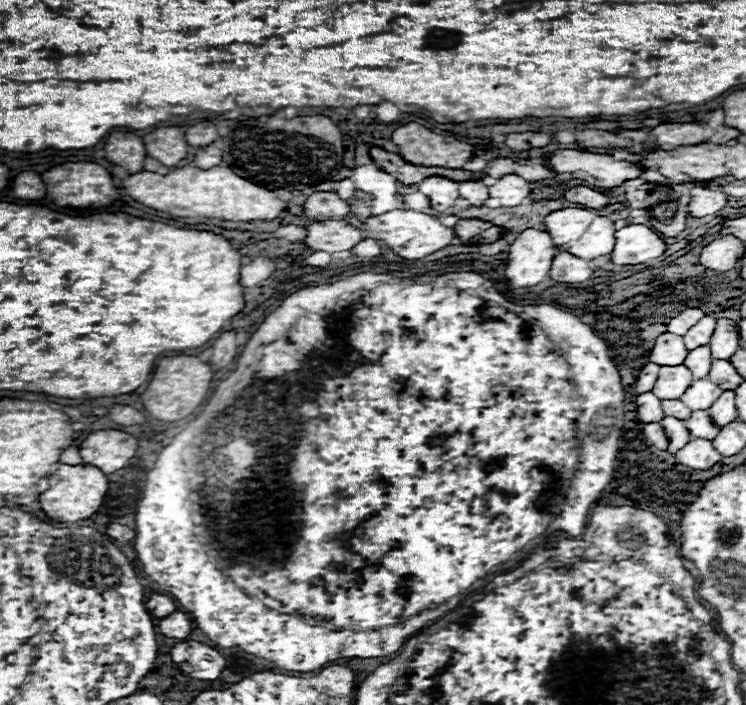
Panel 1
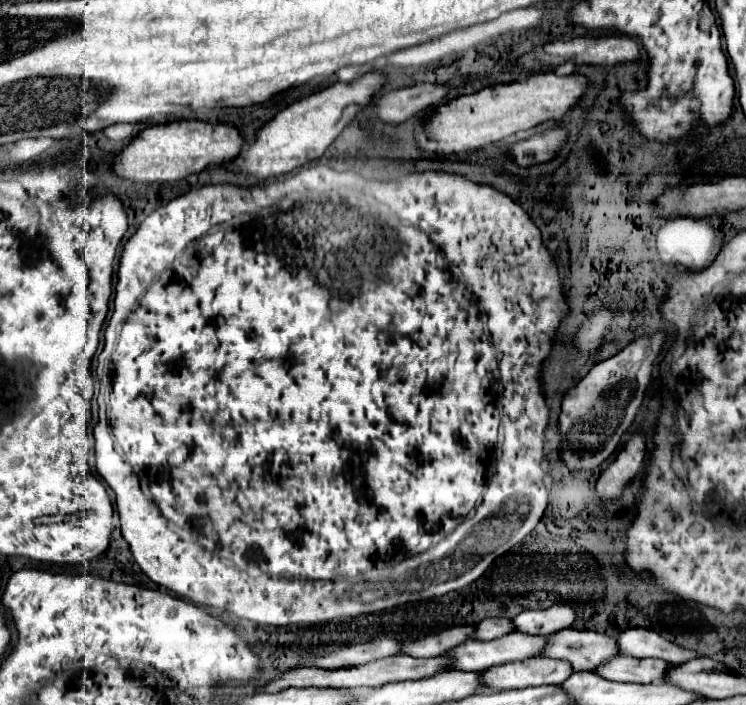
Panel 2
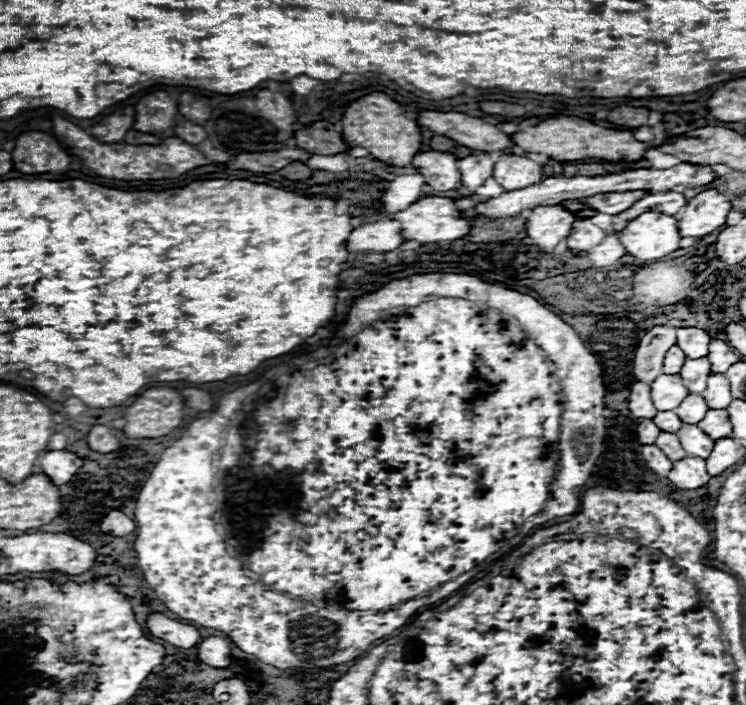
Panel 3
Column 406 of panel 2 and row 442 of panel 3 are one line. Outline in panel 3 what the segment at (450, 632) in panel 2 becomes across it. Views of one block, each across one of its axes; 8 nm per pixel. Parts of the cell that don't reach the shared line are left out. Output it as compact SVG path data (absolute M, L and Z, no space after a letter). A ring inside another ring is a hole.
M642 420L638 424L638 440L642 444L654 444L654 440L656 440L658 434L660 434L660 428L656 428L652 420Z

